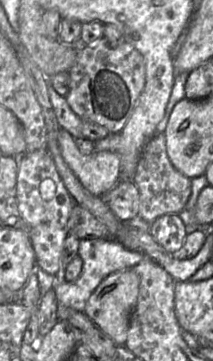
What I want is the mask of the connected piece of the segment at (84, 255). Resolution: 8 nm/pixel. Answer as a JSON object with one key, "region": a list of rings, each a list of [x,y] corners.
{"region":[[[105,238],[80,240],[78,255],[83,261],[80,276],[75,281],[68,282],[64,278],[64,268],[60,268],[55,275],[53,289],[58,304],[70,307],[79,312],[84,312],[87,300],[106,276],[116,271],[131,269],[133,266],[139,264],[145,256],[141,252],[126,249],[115,239]]]}

